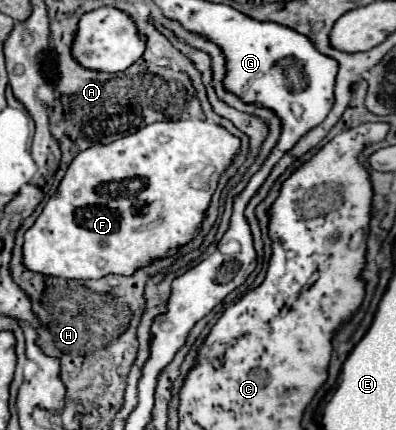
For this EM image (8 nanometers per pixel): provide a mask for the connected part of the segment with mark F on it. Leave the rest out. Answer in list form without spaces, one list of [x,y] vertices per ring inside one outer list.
[[[178,120],[178,122],[154,122],[130,136],[124,136],[122,140],[116,140],[114,144],[96,144],[94,148],[88,148],[86,152],[80,152],[68,166],[66,176],[62,178],[56,194],[46,202],[42,214],[36,218],[34,226],[24,234],[24,264],[32,272],[40,272],[46,276],[58,276],[58,278],[78,278],[78,280],[90,280],[90,278],[104,278],[108,274],[118,274],[118,276],[134,276],[138,268],[150,266],[154,260],[170,258],[178,254],[178,248],[186,246],[192,242],[200,230],[202,222],[206,218],[212,194],[218,188],[220,176],[226,172],[226,168],[232,164],[234,156],[240,152],[240,138],[230,134],[224,126],[210,124],[206,120]]]

